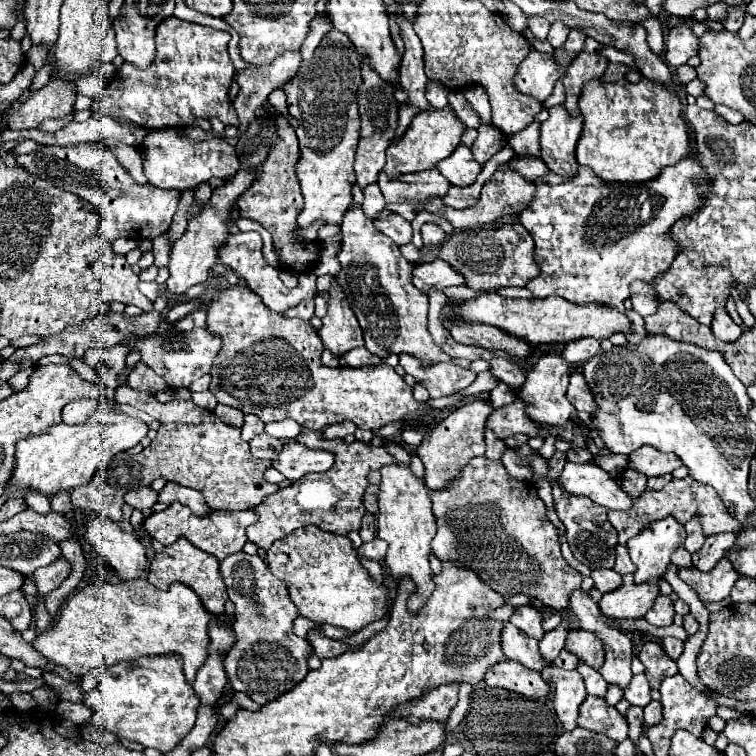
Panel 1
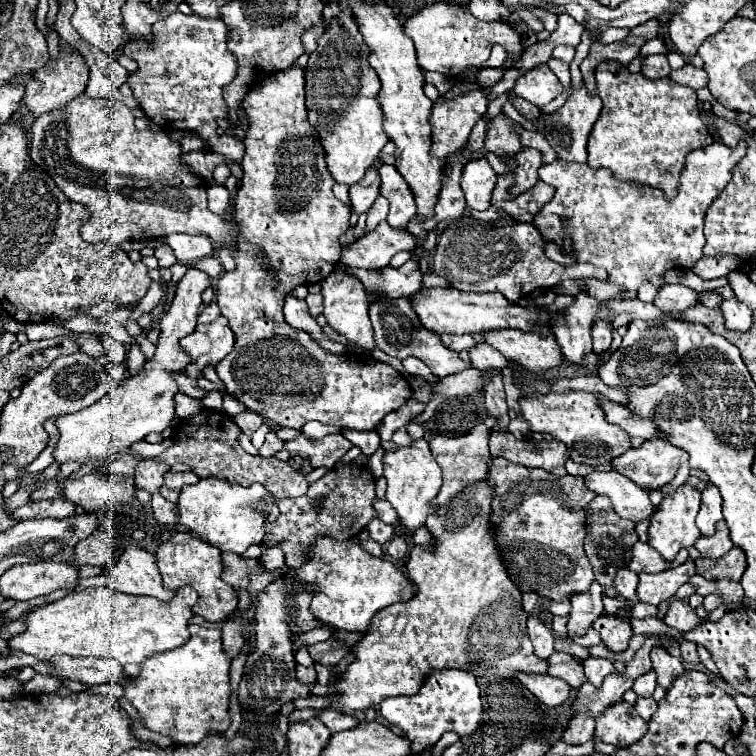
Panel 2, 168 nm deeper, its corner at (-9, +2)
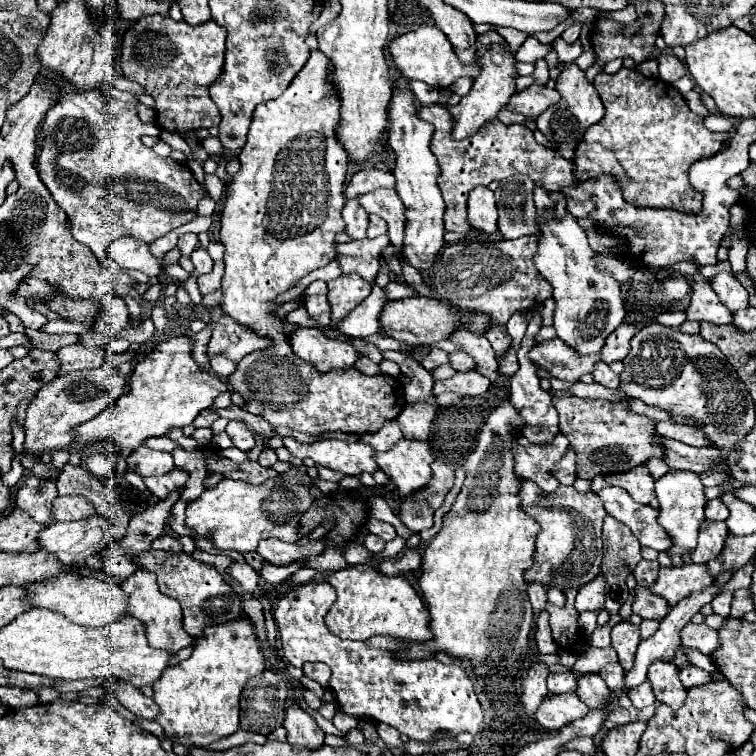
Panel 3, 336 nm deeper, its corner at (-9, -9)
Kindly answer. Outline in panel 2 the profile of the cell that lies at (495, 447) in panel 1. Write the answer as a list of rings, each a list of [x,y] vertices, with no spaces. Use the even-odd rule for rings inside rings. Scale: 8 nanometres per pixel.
[[[489,371],[495,377],[489,381],[489,385],[485,387],[485,407],[489,417],[495,419],[495,429],[493,431],[501,431],[507,433],[507,425],[509,425],[509,415],[507,415],[507,403],[505,403],[505,389],[503,389],[503,381],[499,377],[497,371]]]

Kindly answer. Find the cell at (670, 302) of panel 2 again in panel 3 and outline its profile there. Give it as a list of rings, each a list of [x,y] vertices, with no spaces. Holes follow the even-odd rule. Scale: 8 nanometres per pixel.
[[[700,272],[693,275],[691,304],[685,310],[687,318],[691,320],[707,320],[713,324],[731,324],[733,322],[733,314],[729,312],[727,306],[723,306],[719,302],[719,298],[715,296],[715,292],[711,292],[709,280]]]

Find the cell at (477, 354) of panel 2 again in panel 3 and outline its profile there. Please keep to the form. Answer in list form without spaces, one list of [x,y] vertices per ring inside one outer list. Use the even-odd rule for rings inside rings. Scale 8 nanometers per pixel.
[[[451,352],[449,354],[449,366],[453,368],[453,370],[457,370],[457,372],[465,372],[465,370],[473,370],[475,368],[475,362],[473,362],[473,358],[469,356],[469,354],[465,354],[465,352]]]

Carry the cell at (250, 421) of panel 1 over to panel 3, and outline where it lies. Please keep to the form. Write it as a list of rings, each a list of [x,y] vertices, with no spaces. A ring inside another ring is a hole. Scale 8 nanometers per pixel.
[[[235,420],[229,422],[227,428],[225,428],[225,432],[233,440],[233,446],[237,446],[243,452],[249,452],[255,446],[255,434],[243,422],[235,422]]]

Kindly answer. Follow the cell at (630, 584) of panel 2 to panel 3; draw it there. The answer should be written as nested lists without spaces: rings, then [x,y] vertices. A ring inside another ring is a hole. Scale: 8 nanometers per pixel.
[[[637,588],[637,596],[633,602],[633,612],[639,614],[641,618],[653,618],[653,620],[663,620],[669,612],[667,600],[661,600],[661,596],[649,592],[649,588]]]

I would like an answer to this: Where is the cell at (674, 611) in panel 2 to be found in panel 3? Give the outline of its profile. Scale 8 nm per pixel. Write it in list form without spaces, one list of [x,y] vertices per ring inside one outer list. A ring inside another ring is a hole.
[[[687,624],[681,630],[681,644],[687,648],[695,648],[705,656],[711,656],[719,648],[719,634],[707,624]]]

